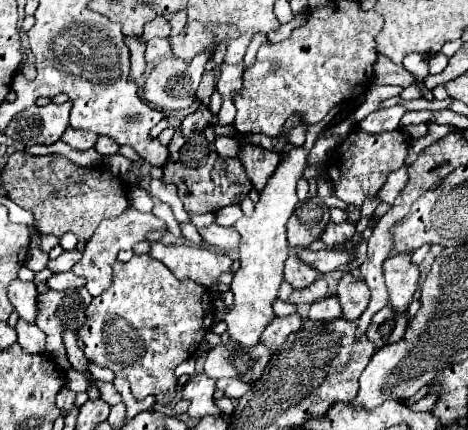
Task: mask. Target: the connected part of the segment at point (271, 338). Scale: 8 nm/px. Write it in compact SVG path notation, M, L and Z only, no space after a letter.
M293 314L293 316L285 316L285 318L275 318L263 332L261 342L265 346L269 346L269 352L275 352L291 332L299 330L301 326L301 316Z

